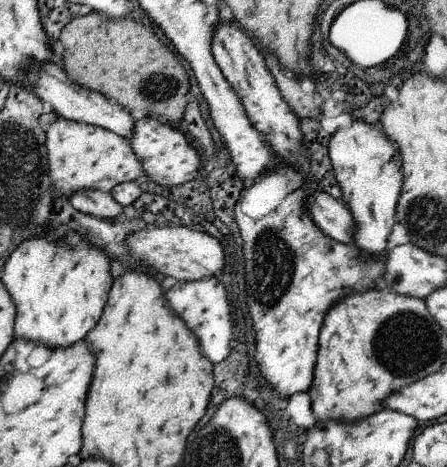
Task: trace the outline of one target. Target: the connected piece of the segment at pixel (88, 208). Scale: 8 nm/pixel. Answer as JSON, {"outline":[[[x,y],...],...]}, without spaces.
{"outline":[[[93,189],[73,193],[69,197],[69,203],[75,211],[81,211],[85,215],[99,217],[99,219],[115,219],[117,215],[123,213],[123,207],[113,199],[111,193],[93,191]]]}

